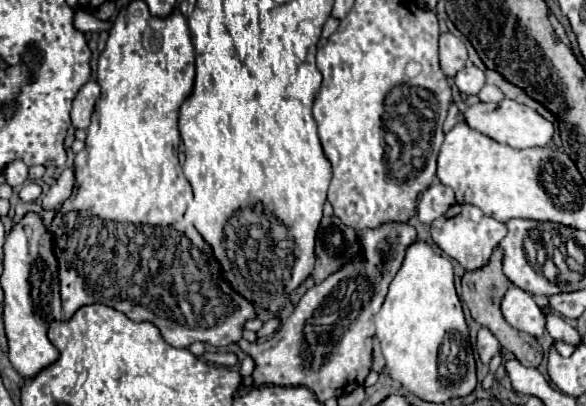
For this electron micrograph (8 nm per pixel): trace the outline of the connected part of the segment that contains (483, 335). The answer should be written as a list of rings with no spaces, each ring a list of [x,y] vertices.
[[[481,328],[479,330],[479,336],[477,336],[477,352],[479,352],[479,358],[483,364],[489,364],[489,360],[495,356],[495,352],[499,350],[499,340],[487,330],[487,328]]]

